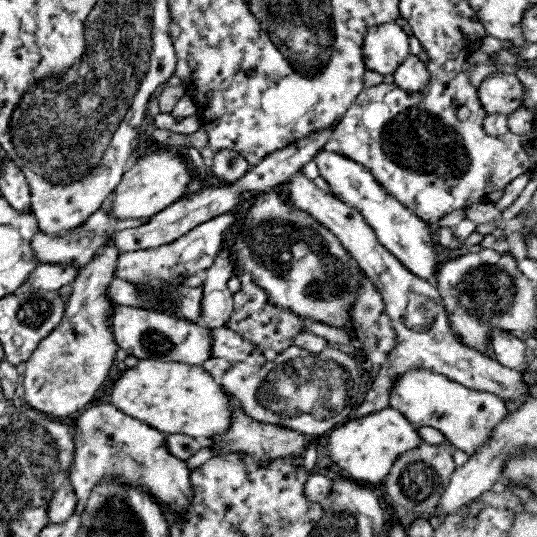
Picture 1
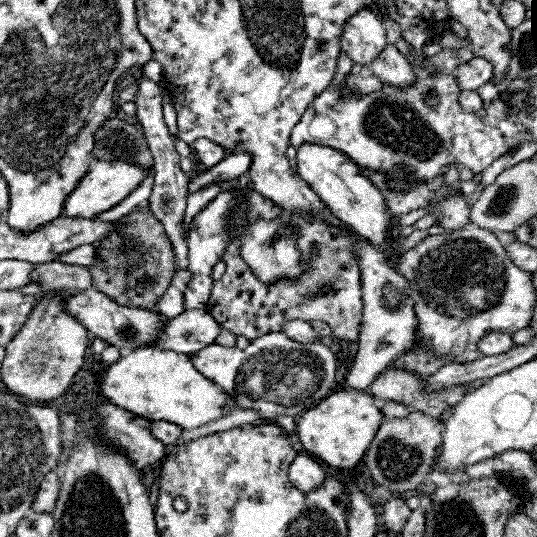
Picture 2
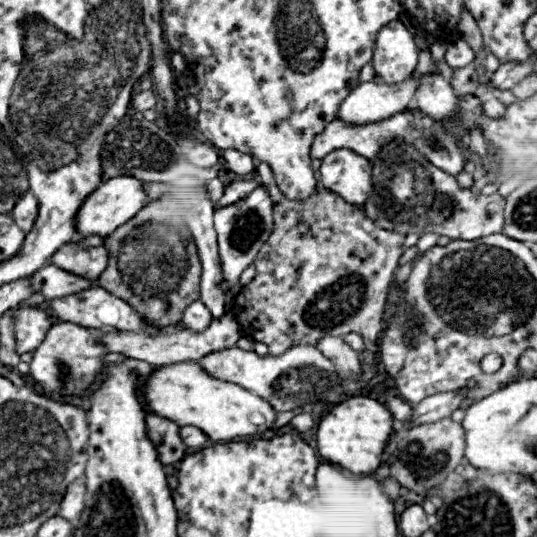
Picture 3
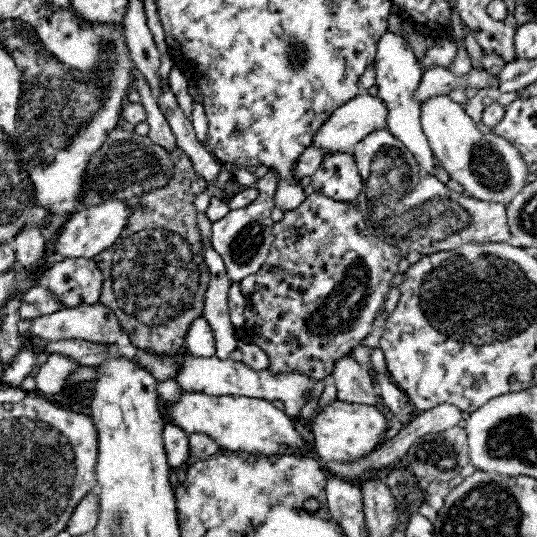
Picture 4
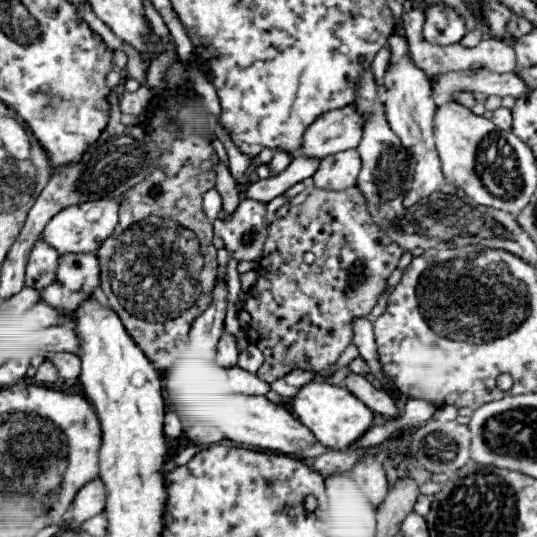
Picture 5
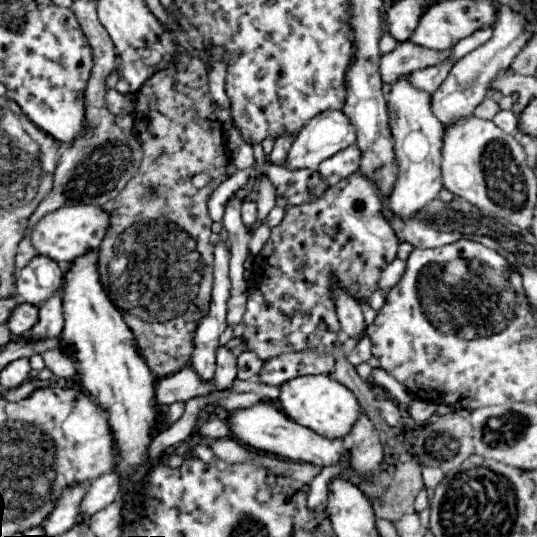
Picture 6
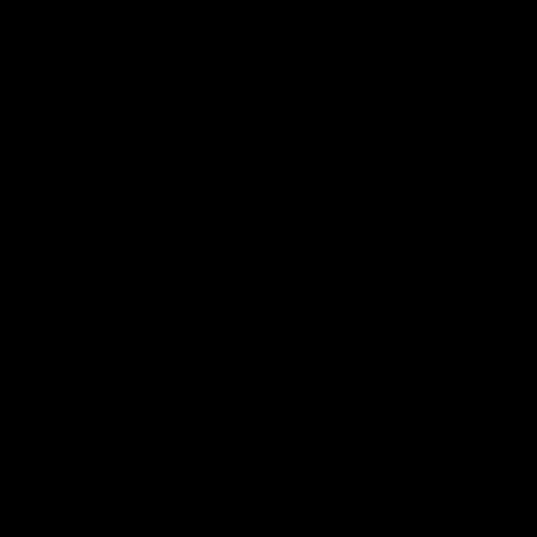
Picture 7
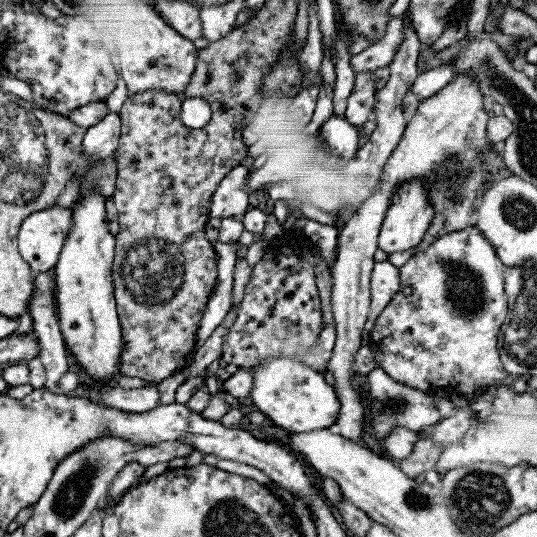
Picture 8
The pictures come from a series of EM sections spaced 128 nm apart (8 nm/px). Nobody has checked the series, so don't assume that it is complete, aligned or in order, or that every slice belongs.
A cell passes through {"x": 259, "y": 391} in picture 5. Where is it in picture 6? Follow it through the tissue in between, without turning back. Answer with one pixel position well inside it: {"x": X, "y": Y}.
{"x": 185, "y": 385}

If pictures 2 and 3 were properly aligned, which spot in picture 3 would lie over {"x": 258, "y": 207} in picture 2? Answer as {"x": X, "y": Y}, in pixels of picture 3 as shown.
{"x": 282, "y": 215}

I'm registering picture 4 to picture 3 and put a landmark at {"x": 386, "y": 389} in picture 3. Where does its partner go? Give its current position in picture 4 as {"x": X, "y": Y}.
{"x": 390, "y": 398}

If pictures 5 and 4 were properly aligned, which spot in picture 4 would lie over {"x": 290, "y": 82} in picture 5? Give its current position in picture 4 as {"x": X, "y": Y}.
{"x": 283, "y": 87}

